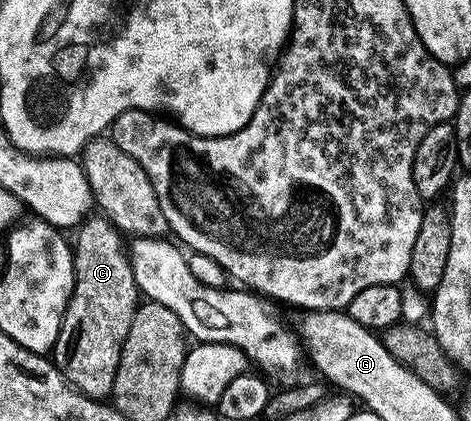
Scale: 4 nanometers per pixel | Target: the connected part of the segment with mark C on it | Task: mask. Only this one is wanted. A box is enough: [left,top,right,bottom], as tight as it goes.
[56,216,140,400]

